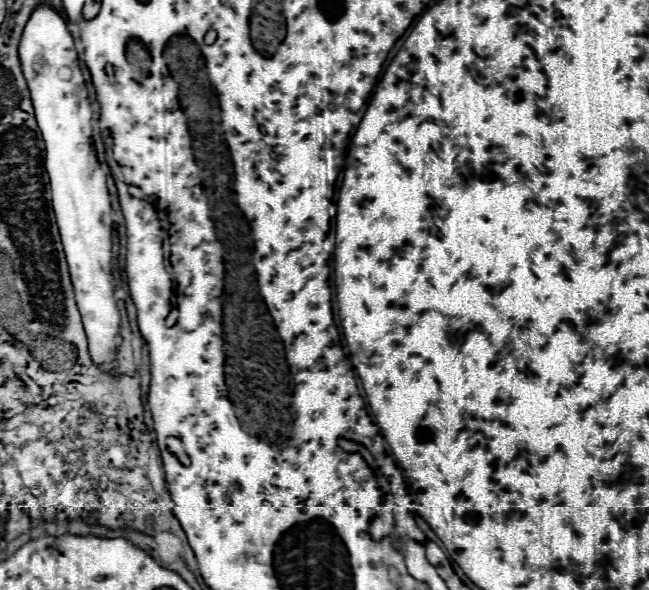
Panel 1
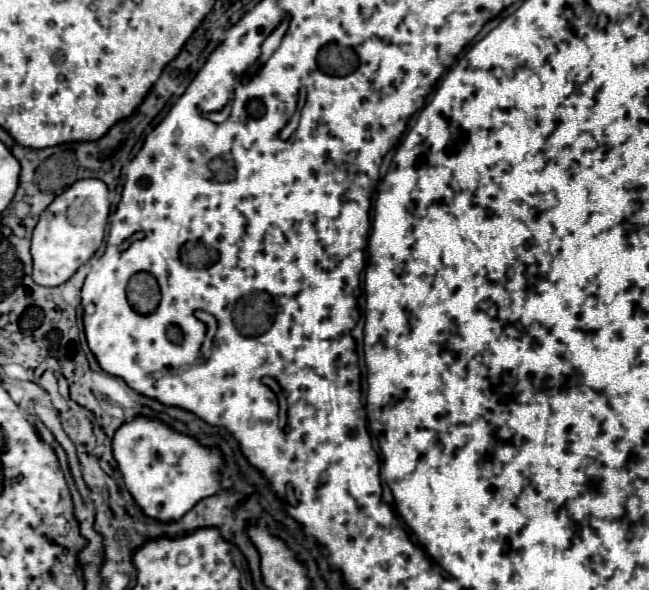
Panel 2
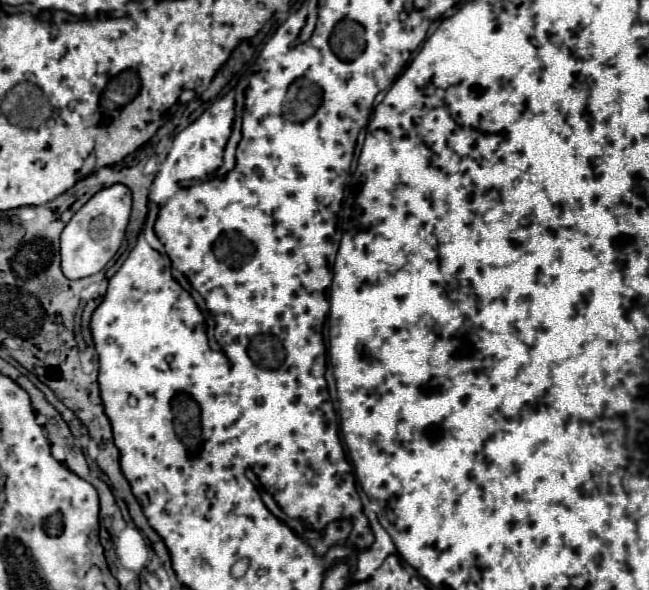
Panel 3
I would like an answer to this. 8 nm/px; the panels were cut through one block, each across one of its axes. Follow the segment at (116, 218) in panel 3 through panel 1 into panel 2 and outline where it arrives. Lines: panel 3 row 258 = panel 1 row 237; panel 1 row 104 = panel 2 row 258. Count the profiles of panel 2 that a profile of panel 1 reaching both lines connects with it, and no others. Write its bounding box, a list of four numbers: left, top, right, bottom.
[32,180,110,286]

